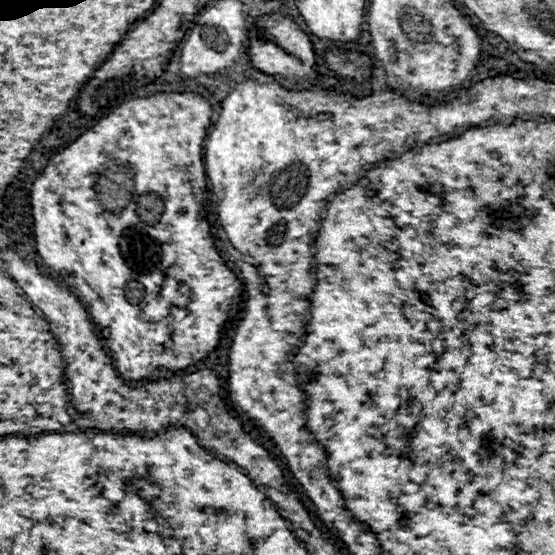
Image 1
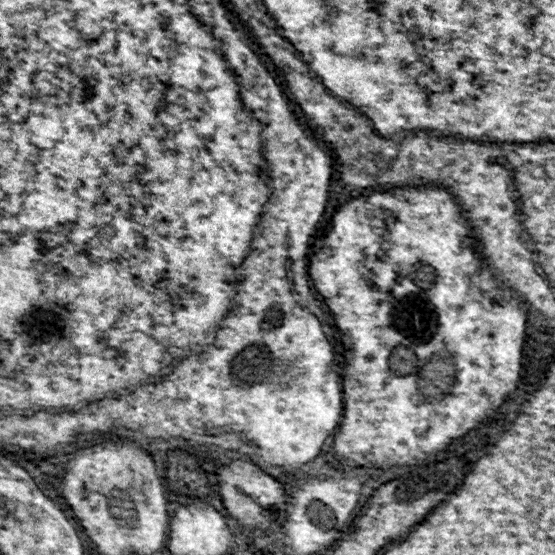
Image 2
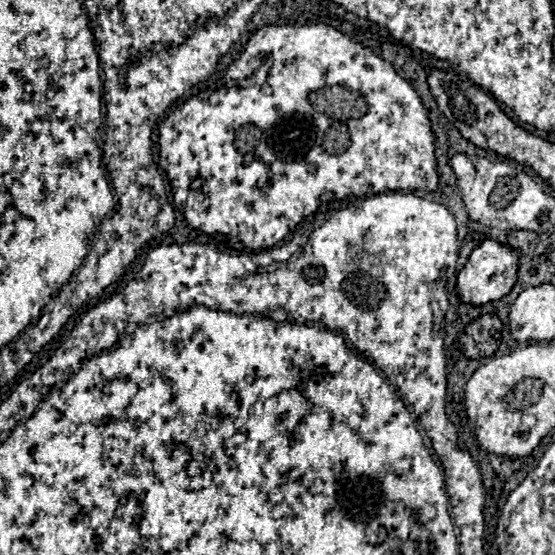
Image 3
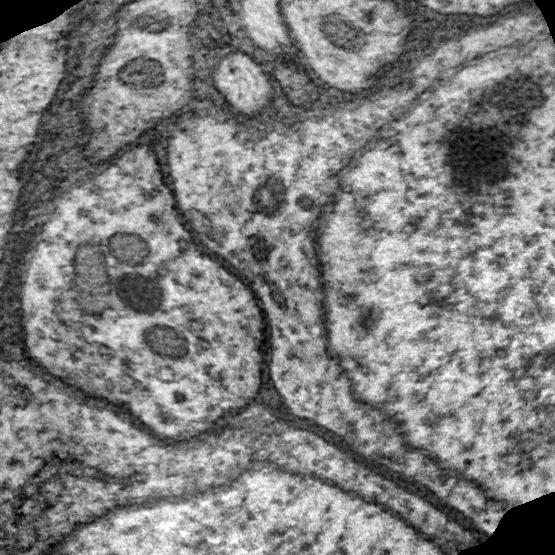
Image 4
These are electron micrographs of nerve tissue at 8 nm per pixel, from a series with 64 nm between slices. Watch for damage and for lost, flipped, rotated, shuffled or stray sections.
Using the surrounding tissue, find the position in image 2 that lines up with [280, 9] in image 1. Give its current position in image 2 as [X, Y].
[252, 540]

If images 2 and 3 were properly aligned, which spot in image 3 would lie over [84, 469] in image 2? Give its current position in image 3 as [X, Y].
[501, 434]

